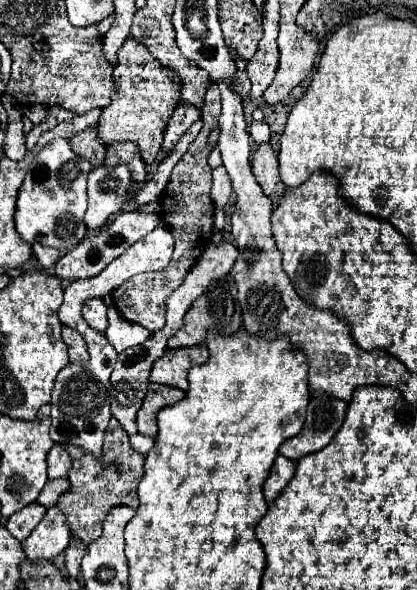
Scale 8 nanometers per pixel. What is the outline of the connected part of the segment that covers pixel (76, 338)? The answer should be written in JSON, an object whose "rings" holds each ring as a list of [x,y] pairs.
{"rings":[[[62,327],[62,339],[68,345],[70,361],[78,361],[78,363],[86,363],[88,361],[86,343],[84,343],[84,339],[82,339],[80,333],[76,333],[76,331],[68,329],[68,327]]]}

